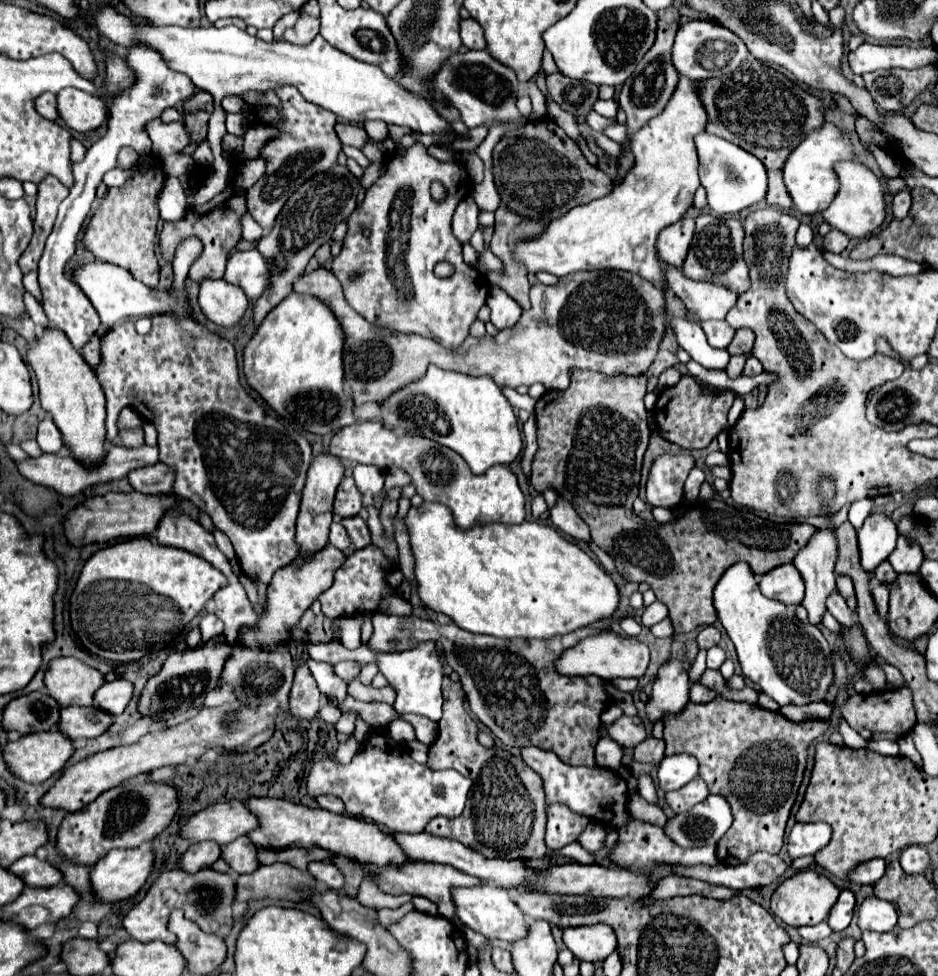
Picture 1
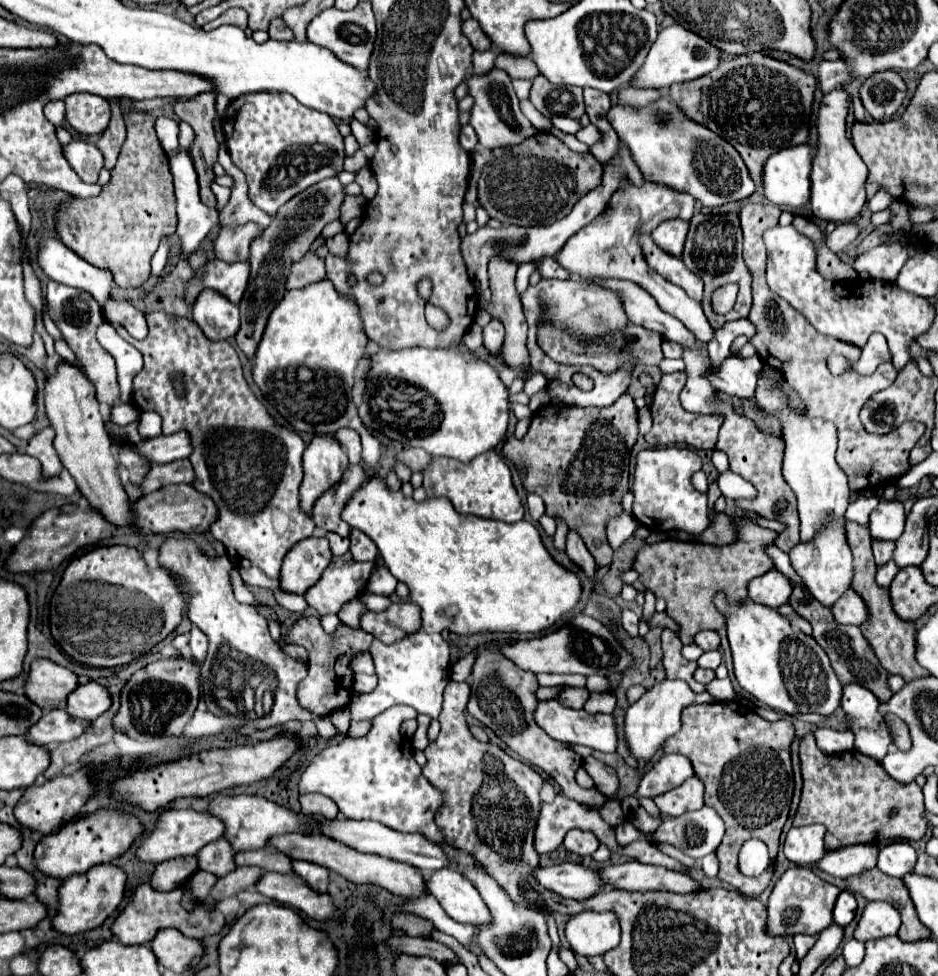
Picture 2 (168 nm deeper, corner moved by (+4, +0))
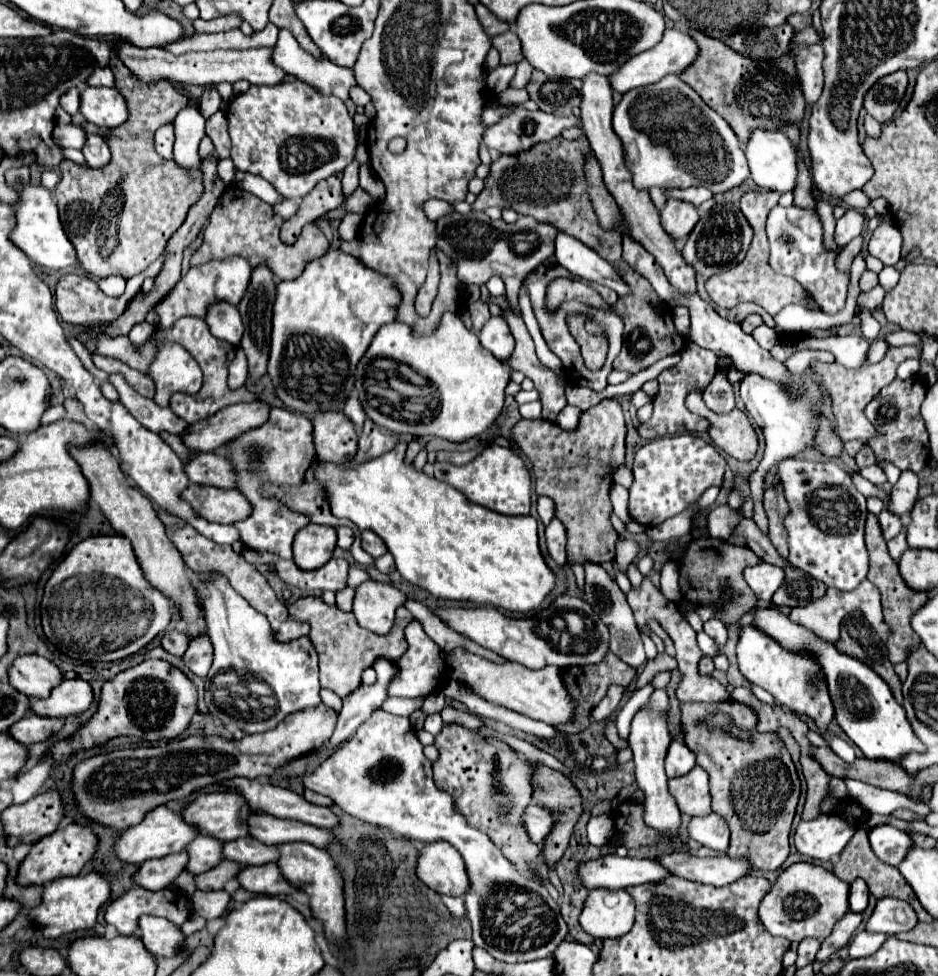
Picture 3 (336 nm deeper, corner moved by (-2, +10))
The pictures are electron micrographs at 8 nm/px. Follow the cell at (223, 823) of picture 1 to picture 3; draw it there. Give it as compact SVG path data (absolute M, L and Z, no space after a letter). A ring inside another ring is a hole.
M159 806L151 812L145 814L143 822L133 826L133 828L127 828L123 830L115 844L113 844L113 854L117 860L121 862L127 862L127 864L141 864L145 860L153 860L153 858L165 858L169 854L175 854L175 852L181 852L185 850L185 846L195 838L197 830L193 826L189 826L181 814L175 814L171 812L167 806Z

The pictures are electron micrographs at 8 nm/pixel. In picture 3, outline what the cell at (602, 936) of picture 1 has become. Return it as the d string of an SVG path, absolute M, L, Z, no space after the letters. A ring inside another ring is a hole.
M591 890L579 916L581 928L595 938L619 938L635 922L635 902L627 890Z

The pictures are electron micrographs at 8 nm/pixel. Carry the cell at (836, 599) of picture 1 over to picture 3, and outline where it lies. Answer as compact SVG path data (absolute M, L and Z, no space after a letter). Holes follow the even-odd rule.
M789 458L781 460L777 466L777 482L783 486L785 500L789 504L789 512L783 520L787 530L787 544L789 544L789 562L807 572L809 576L821 580L825 586L833 586L837 590L853 590L861 580L867 576L867 548L865 548L865 518L867 518L867 498L853 486L851 474L835 462L815 462L815 460L801 460Z

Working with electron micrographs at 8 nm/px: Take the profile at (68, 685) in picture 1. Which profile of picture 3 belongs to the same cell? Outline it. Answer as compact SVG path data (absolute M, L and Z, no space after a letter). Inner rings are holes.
M37 654L19 656L9 666L7 674L9 684L29 698L47 698L51 694L51 688L55 688L63 680L61 670L51 660Z

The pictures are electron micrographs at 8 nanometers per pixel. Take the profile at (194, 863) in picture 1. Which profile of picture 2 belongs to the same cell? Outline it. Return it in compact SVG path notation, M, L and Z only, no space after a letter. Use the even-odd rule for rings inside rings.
M177 856L173 860L167 860L165 864L157 864L155 874L151 876L151 886L159 892L169 892L177 886L183 886L185 880L197 872L197 856Z

